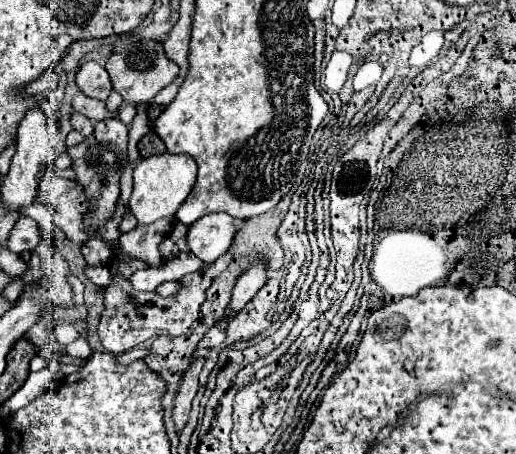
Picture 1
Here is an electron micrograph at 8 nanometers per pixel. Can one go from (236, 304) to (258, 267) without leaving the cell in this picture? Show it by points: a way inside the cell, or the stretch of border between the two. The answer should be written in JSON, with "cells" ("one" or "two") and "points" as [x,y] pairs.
{"cells":"one","points":[[243,286]]}

